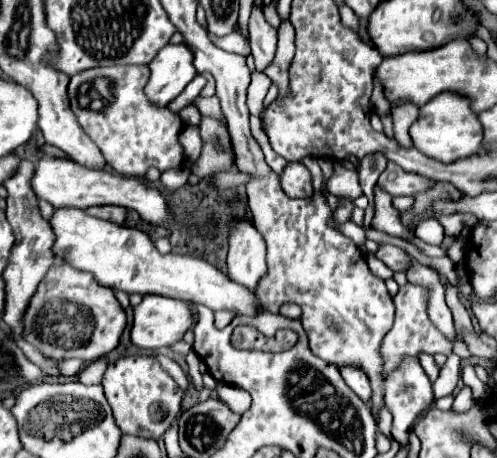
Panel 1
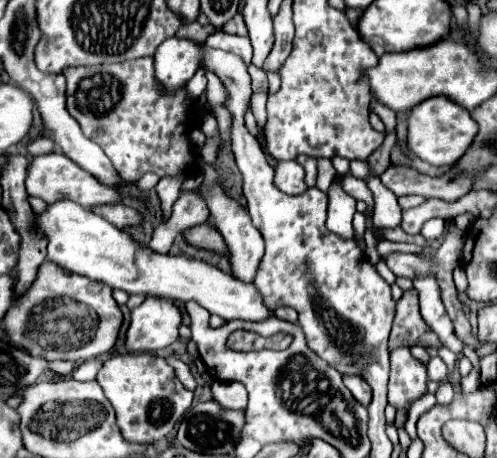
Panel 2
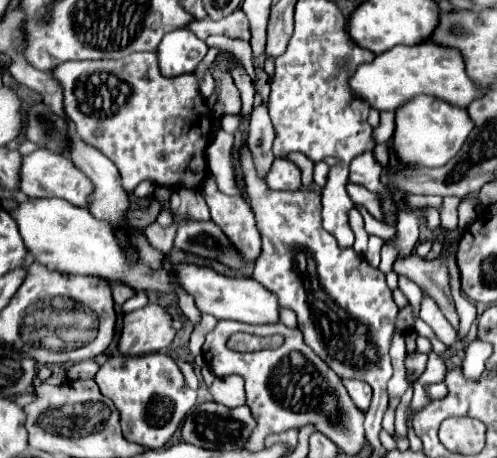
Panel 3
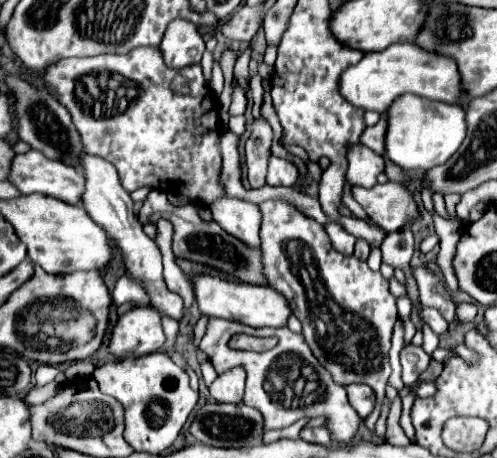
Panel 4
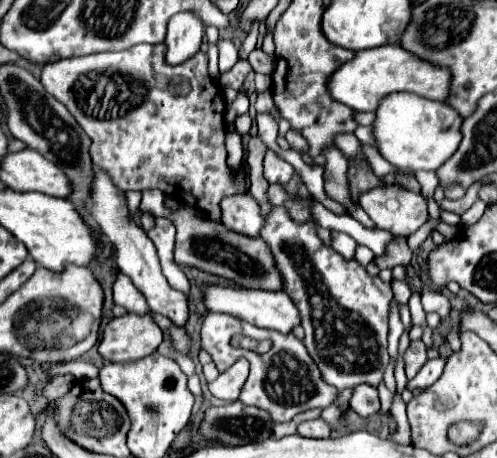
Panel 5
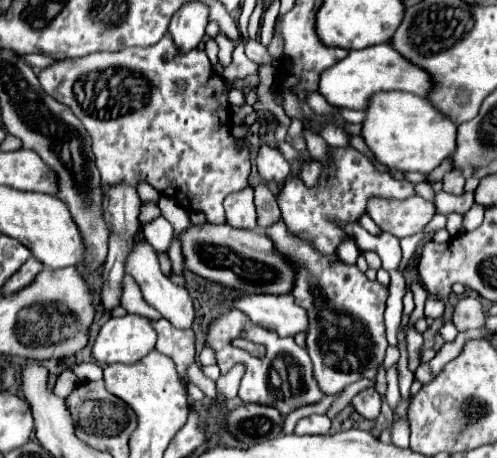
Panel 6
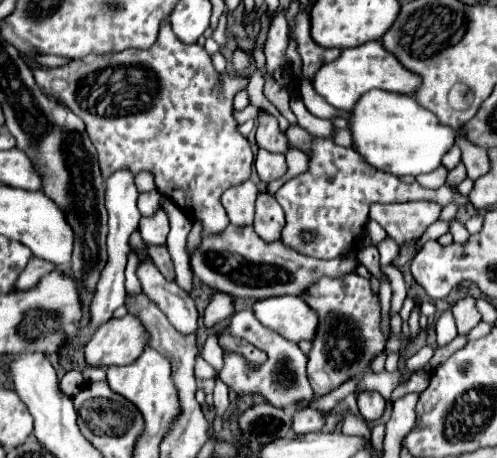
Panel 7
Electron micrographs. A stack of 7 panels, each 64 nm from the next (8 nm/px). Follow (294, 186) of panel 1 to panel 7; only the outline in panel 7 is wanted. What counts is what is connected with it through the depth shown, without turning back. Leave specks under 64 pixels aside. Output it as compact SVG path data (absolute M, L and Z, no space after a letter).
M260 148L256 154L256 170L258 170L258 176L262 182L278 180L288 170L286 158L284 158L284 154L274 154L274 152Z

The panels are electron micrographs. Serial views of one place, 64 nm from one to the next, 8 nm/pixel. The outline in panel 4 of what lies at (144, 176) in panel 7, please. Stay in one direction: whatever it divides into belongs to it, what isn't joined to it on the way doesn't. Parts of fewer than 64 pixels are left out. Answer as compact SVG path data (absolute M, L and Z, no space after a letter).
M152 190L148 194L148 198L144 200L143 206L138 212L138 222L140 224L148 224L152 220L158 218L168 218L174 224L174 254L180 258L188 258L194 262L202 262L202 264L210 264L218 270L224 270L232 276L236 276L240 282L248 282L248 284L266 284L264 276L262 276L262 256L260 256L260 248L252 250L246 248L246 244L242 244L240 240L228 236L228 232L224 232L214 220L212 222L204 222L198 216L198 210L188 204L188 206L172 206L166 198L166 192L160 190Z

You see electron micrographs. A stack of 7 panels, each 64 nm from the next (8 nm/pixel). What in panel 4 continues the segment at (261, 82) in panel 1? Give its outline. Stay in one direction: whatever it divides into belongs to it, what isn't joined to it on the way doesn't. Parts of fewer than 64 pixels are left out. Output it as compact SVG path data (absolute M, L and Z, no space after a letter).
M256 118L252 124L252 134L246 140L246 170L252 188L260 188L266 184L268 160L272 156L272 140L274 130L266 118Z

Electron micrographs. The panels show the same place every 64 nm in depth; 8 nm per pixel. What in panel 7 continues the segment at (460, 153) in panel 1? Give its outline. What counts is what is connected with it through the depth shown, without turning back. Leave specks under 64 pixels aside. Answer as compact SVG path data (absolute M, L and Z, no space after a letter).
M372 90L366 92L352 110L350 130L356 150L368 164L394 176L416 176L440 166L442 156L454 146L456 130L442 124L436 114L420 106L414 96Z

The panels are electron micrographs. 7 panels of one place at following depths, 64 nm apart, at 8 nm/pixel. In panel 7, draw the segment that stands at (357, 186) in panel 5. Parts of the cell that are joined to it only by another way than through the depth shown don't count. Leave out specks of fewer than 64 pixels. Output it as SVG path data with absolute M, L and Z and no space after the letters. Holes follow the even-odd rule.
M326 138L314 140L308 172L288 180L274 194L274 198L286 214L282 242L300 254L322 260L342 256L346 250L358 244L364 224L368 220L368 206L372 202L388 204L388 202L408 202L408 200L432 200L442 208L448 206L450 202L458 204L458 208L470 204L468 196L452 192L448 186L442 186L438 190L428 190L422 188L418 182L406 184L396 176L388 176L386 172L374 170L356 150L338 146ZM304 232L310 232L312 240L304 240L302 238Z

